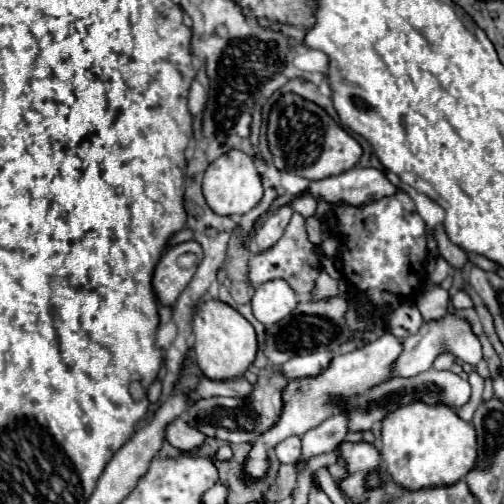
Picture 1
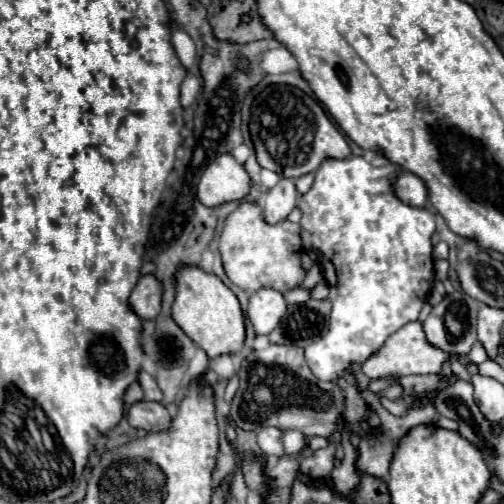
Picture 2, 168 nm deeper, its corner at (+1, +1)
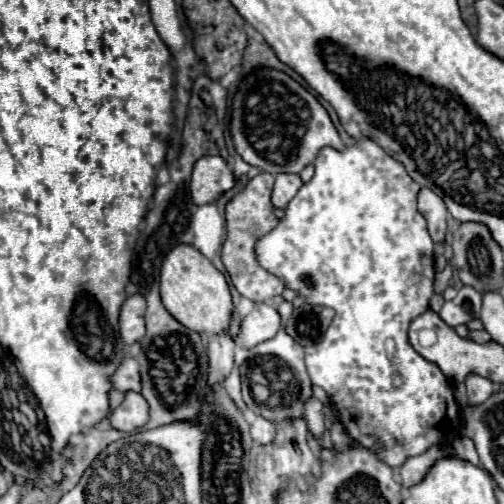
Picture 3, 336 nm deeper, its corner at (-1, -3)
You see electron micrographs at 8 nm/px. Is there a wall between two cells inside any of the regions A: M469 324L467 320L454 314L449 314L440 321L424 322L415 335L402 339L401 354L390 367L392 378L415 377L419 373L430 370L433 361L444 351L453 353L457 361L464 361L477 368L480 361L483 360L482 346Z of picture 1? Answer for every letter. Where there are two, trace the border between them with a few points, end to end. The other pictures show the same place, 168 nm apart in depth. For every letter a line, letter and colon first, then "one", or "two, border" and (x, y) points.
A: one

